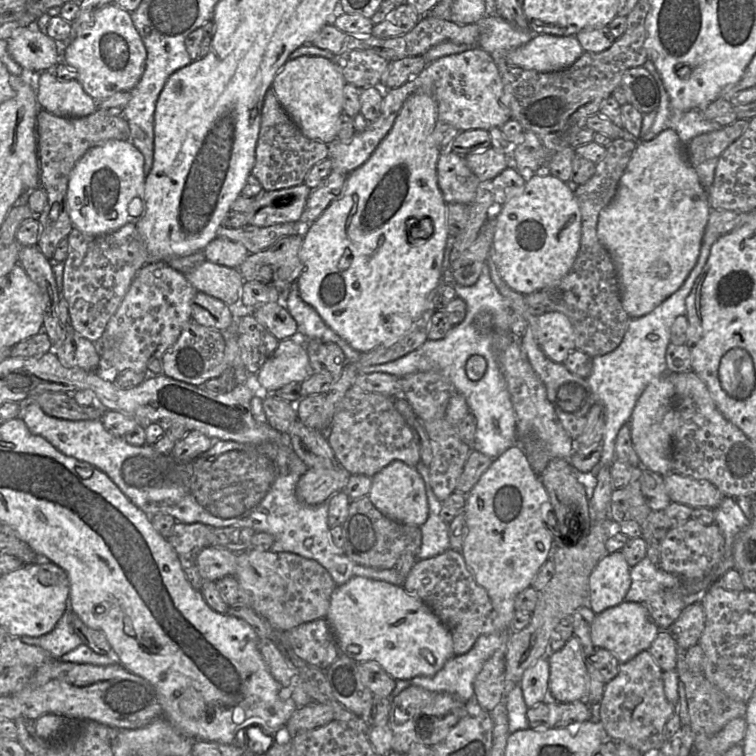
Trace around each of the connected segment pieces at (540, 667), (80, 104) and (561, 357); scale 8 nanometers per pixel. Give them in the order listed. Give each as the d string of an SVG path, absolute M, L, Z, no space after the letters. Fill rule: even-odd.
M545 657L538 659L524 671L520 687L528 708L541 703L554 703L548 689L549 675L549 662Z
M52 71L39 73L37 101L40 109L45 109L59 117L84 117L97 109L97 102L84 91L79 81L73 79L61 82Z
M548 311L538 316L537 339L543 353L556 363L563 364L569 354L576 350L573 326L569 318L558 311Z

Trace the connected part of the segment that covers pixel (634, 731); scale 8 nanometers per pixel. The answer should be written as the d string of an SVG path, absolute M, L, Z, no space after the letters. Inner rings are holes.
M648 650L619 664L618 674L606 684L600 702L600 721L607 735L612 740L625 742L642 754L663 747L664 725L673 714L674 706L664 692L663 671Z

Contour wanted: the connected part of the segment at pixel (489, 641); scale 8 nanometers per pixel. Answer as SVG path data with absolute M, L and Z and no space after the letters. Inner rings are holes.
M500 633L483 634L477 638L473 647L465 654L454 655L432 677L418 676L408 680L396 680L396 685L392 693L388 696L389 703L405 688L409 686L419 686L433 692L444 692L451 694L455 699L466 703L474 699L474 680L481 672L485 663L501 647L502 636Z

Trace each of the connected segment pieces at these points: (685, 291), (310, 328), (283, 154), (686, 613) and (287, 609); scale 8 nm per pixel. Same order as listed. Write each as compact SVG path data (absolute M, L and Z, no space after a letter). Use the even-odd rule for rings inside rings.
M705 231L698 260L682 286L650 313L631 318L620 345L612 352L593 358L593 369L588 379L592 392L592 405L599 403L605 410L605 428L602 438L602 455L591 473L596 475L603 466L611 465L615 459L615 444L620 428L629 423L637 400L647 385L669 371L666 364L666 350L671 343L671 327L680 315L686 315L686 299L703 270L713 243L721 235Z
M297 280L291 284L285 307L296 320L298 331L307 338L336 343L343 350L349 362L359 359L361 352L353 349L348 342L326 324L313 306L301 298Z
M269 88L262 107L255 164L251 171L251 175L260 181L263 190L274 191L304 183L309 170L327 157L328 144L304 136L285 112L274 91Z
M699 599L689 603L669 631L677 647L688 650L698 644L705 628L705 612Z
M251 548L237 553L234 577L251 598L251 608L266 620L273 629L287 632L298 625L316 619L325 619L335 582L329 572L317 561L290 552L274 553Z

